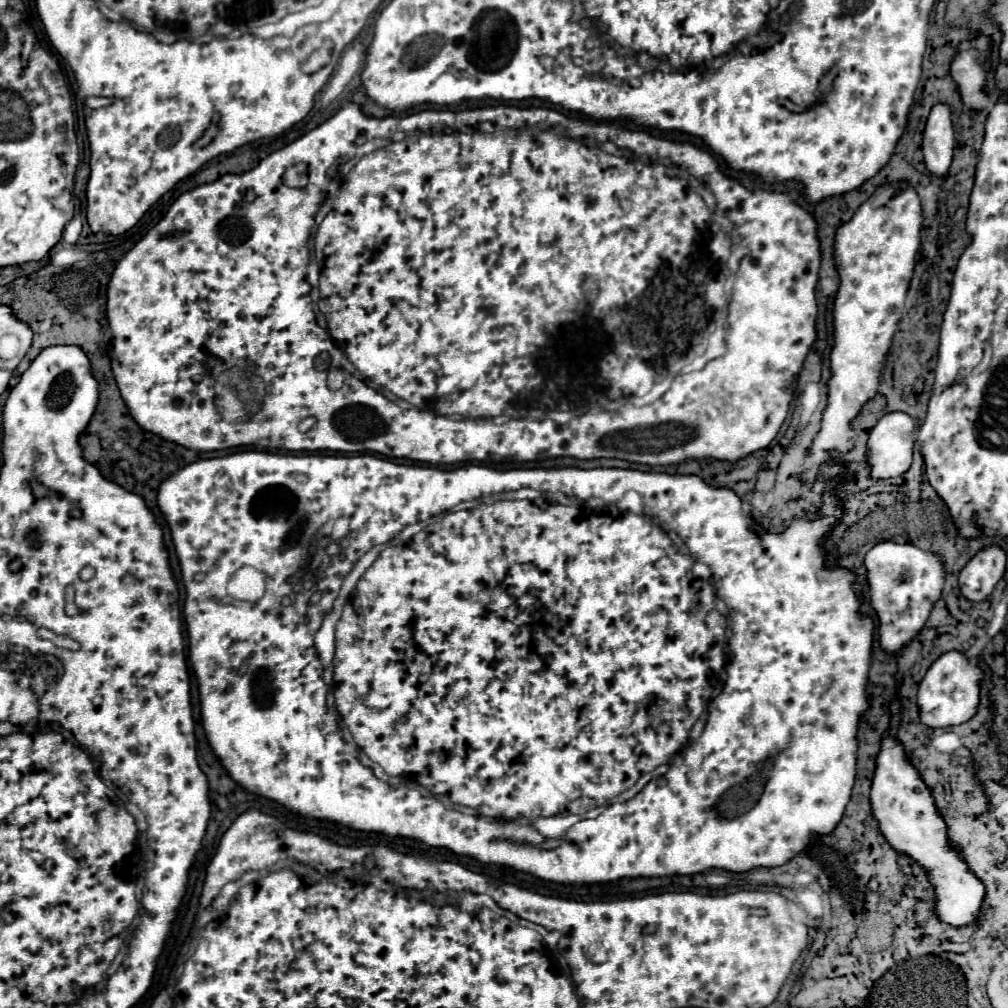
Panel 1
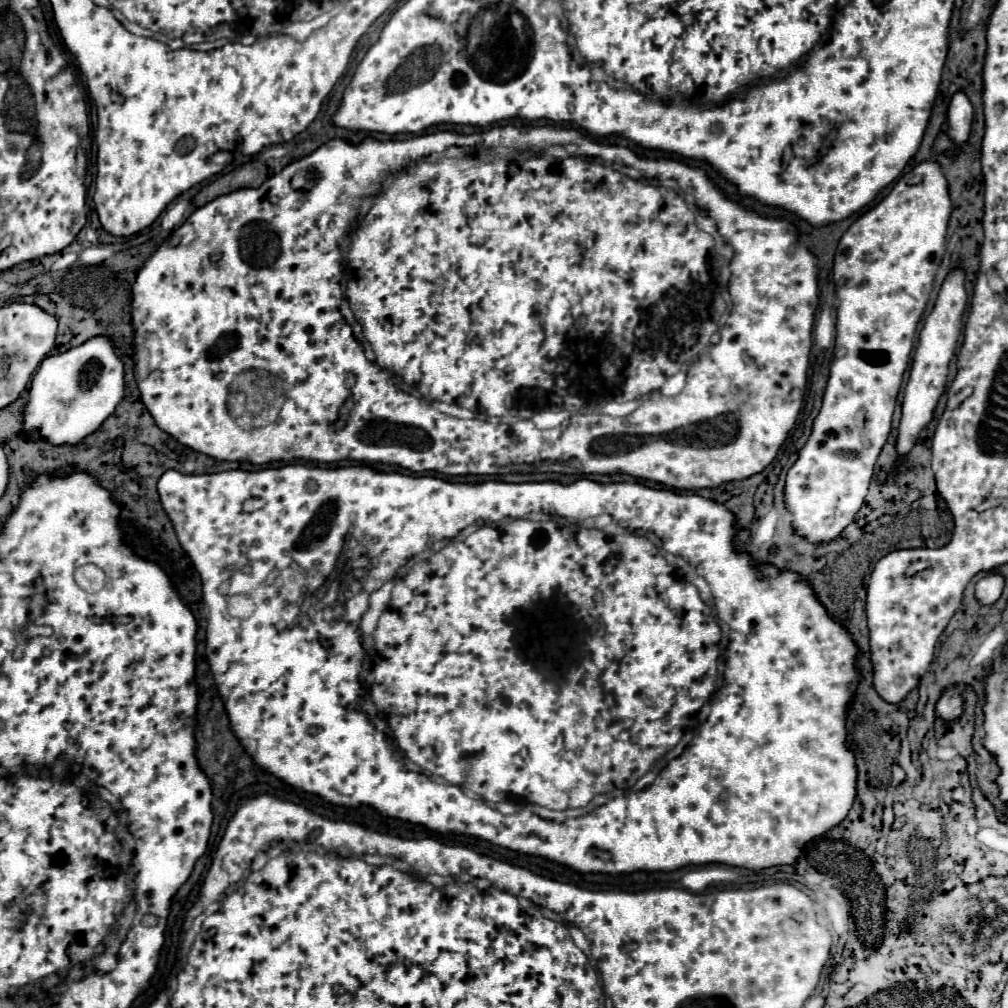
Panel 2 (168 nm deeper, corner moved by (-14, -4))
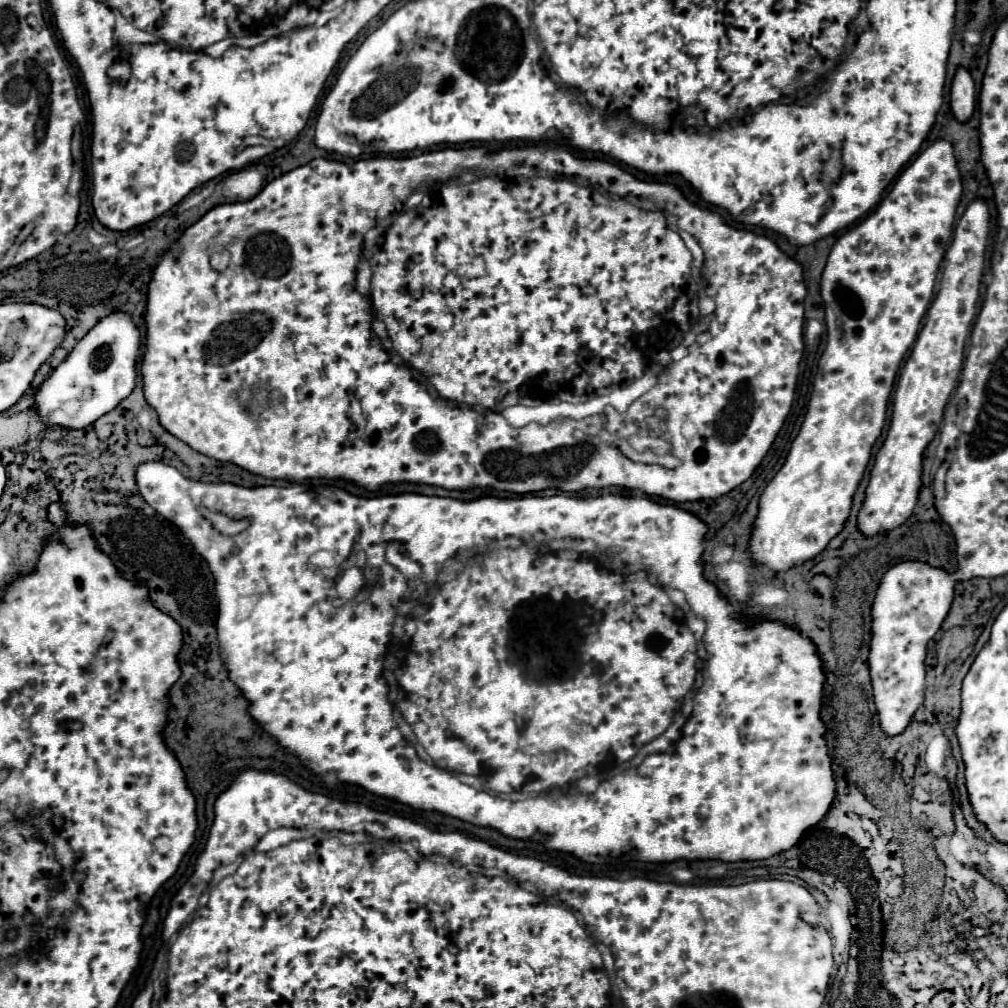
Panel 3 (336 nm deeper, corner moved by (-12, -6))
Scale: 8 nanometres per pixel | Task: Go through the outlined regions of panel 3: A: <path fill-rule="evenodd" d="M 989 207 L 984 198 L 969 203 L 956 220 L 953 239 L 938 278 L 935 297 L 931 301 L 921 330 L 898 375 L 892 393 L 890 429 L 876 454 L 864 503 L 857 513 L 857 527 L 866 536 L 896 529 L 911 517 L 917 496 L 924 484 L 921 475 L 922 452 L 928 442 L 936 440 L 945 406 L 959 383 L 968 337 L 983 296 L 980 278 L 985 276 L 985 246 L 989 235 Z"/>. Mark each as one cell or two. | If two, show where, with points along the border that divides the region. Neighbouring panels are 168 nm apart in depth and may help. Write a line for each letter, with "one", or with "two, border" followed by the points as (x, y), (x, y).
A: one

